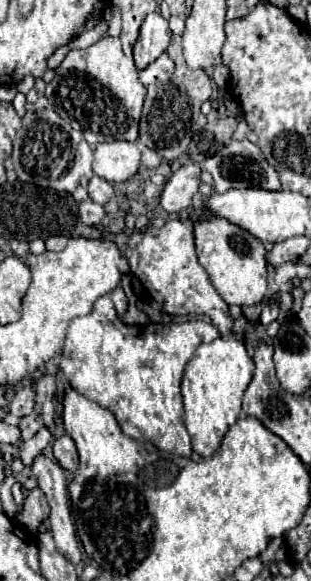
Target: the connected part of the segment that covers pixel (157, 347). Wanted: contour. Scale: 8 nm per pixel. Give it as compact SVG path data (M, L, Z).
M105 295L95 301L93 311L85 317L75 317L69 323L65 347L61 353L59 367L69 379L69 385L81 395L97 401L107 407L119 421L125 435L133 439L151 441L157 449L189 457L192 454L192 443L189 433L183 425L183 399L181 399L181 377L187 361L193 357L195 349L201 343L211 343L219 337L219 331L203 319L189 319L181 323L147 323L147 325L125 325Z

